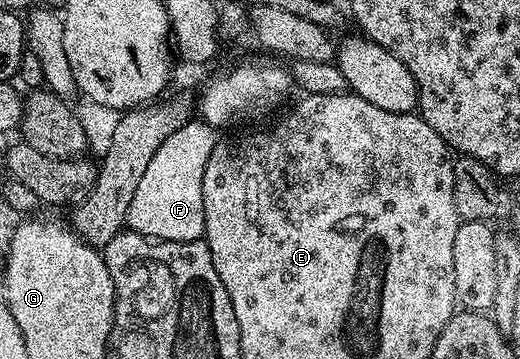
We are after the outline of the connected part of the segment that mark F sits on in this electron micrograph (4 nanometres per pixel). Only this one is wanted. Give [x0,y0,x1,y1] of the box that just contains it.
[125,119,218,241]

